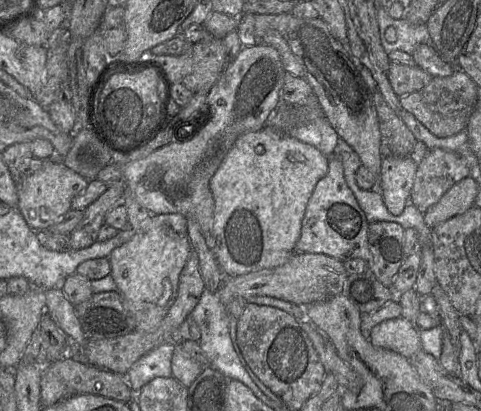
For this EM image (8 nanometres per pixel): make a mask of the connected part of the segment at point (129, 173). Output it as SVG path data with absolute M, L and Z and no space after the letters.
M272 46L243 47L207 93L208 115L204 114L195 127L178 135L183 140L122 164L128 192L152 214L180 213L193 217L206 235L212 235L215 202L210 180L241 135L268 125L281 103L285 73L281 57Z

